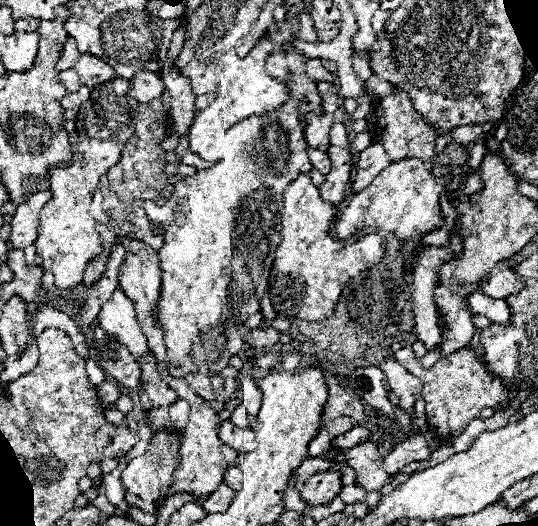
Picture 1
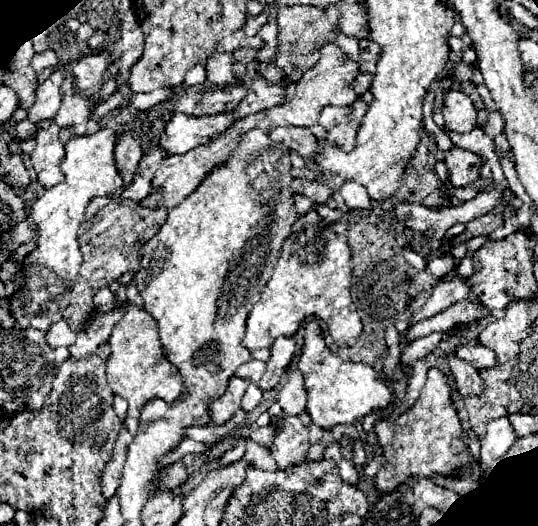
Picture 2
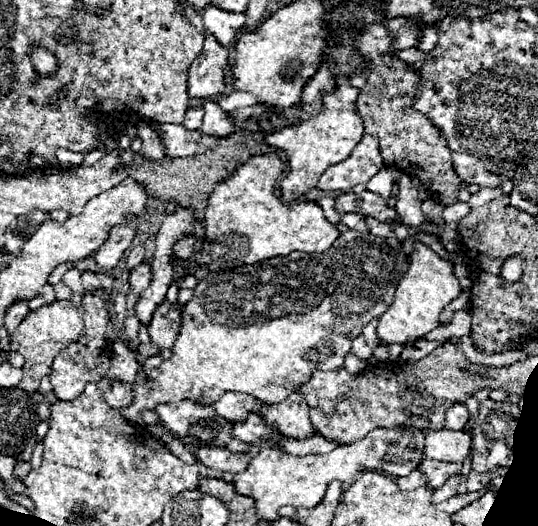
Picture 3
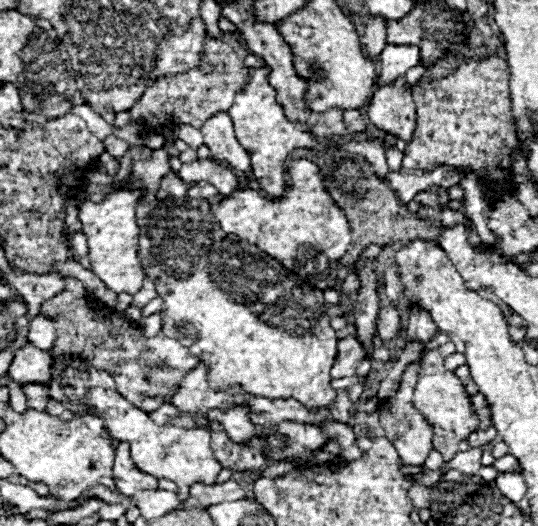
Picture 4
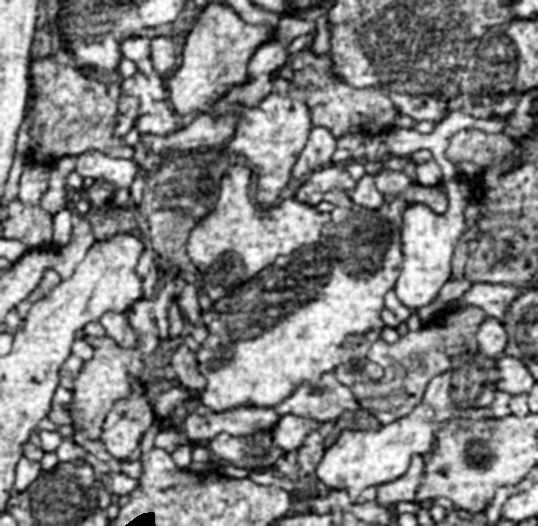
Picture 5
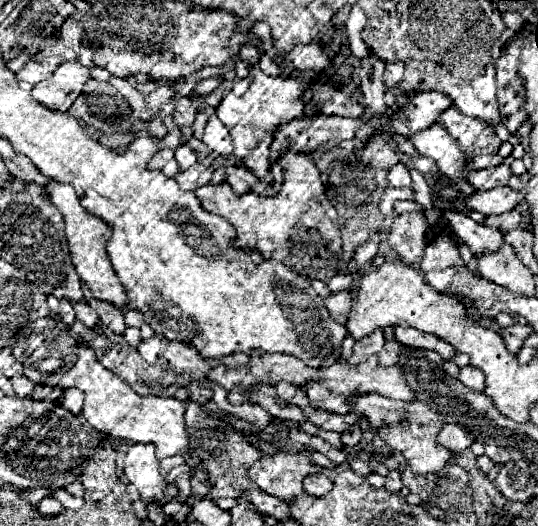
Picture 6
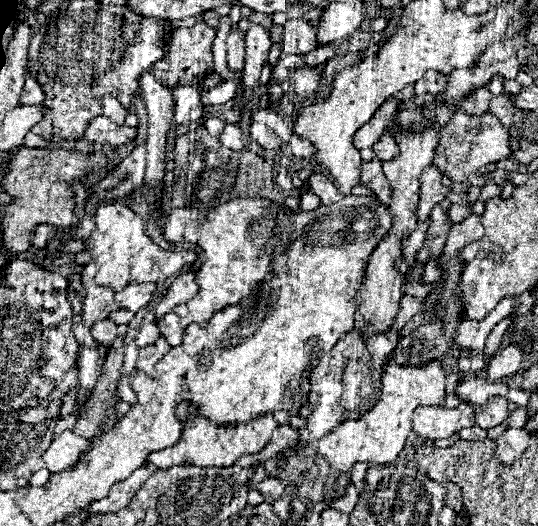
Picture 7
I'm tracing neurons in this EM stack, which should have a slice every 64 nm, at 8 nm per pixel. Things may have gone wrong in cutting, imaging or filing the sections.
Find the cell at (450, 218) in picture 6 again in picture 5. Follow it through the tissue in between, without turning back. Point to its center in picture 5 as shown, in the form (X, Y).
(28, 224)

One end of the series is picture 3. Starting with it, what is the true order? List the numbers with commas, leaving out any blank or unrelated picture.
3, 4, 5, 1, 2, 7, 6

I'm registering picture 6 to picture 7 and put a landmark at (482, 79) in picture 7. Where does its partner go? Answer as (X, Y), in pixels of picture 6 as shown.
(485, 432)

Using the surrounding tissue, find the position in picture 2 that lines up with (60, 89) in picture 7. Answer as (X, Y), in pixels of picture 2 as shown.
(513, 398)

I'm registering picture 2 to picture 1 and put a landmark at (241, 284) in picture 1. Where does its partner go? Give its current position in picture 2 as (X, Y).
(268, 220)

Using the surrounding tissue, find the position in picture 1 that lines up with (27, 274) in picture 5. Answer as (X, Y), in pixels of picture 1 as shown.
(325, 485)

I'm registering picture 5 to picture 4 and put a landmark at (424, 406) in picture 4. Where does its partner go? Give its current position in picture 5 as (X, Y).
(112, 396)

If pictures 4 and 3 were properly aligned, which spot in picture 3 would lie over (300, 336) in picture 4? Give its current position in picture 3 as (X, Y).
(212, 320)

